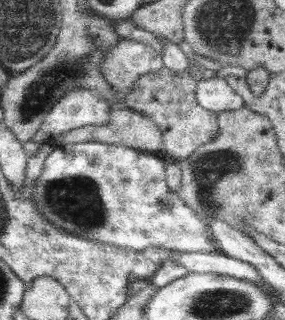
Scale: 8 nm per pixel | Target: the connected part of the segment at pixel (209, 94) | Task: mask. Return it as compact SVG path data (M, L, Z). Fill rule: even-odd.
M213 77L198 81L196 99L205 110L216 113L244 107L242 96L224 78Z

